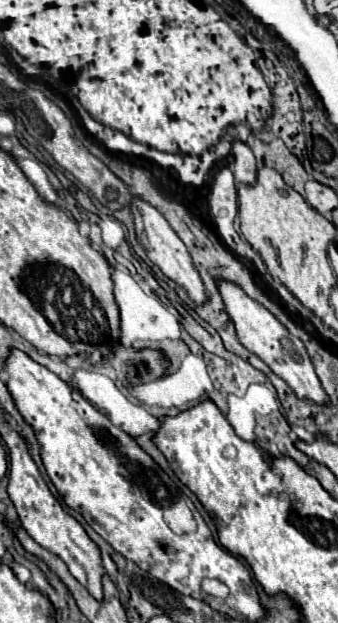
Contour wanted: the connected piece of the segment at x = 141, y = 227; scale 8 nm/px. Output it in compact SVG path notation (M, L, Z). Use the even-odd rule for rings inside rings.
M132 199L130 201L132 205L132 215L134 215L134 227L136 227L136 237L138 237L138 243L144 247L146 255L150 257L152 263L156 263L160 267L160 271L176 281L180 287L186 289L188 297L196 303L196 305L204 305L208 301L208 295L206 295L206 289L204 289L204 283L200 279L200 273L196 269L196 265L192 263L192 257L186 249L186 245L182 243L182 239L176 235L176 231L168 225L168 221L158 213L158 209L154 209L152 205L148 205L146 201L142 199Z

